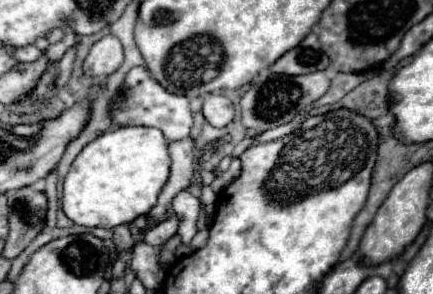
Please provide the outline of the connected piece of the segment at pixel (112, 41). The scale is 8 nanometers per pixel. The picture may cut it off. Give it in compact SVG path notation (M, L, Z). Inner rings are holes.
M106 35L92 45L88 57L84 59L84 75L92 79L102 79L112 75L122 65L124 53L116 37Z

